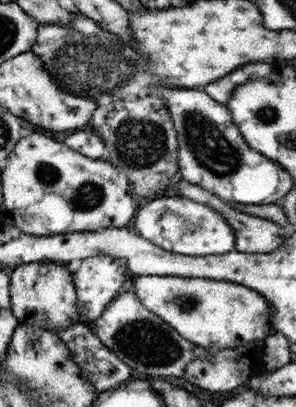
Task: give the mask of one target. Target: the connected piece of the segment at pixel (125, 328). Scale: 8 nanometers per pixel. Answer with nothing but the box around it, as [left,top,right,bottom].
[90,286,208,380]

